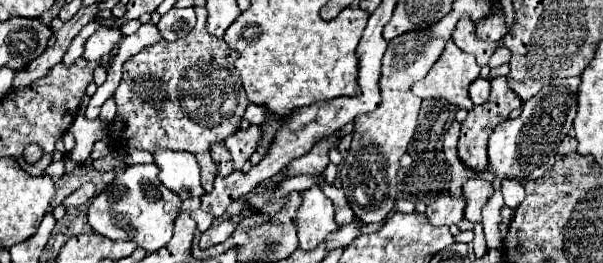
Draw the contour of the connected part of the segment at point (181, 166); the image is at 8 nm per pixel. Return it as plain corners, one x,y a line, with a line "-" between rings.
157,151
153,153
159,167
159,181
181,199
201,197
205,189
199,183
199,165
193,153
185,151

